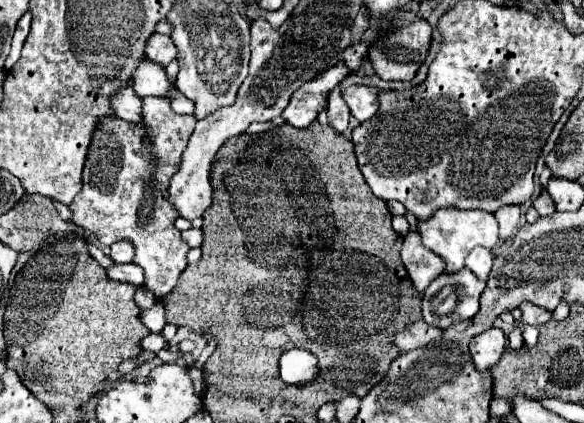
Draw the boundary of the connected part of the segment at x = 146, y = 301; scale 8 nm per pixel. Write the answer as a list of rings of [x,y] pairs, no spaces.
[[[139,287],[137,295],[135,295],[135,301],[137,301],[137,305],[141,305],[141,309],[149,309],[149,307],[153,307],[157,303],[155,297],[145,287]]]

